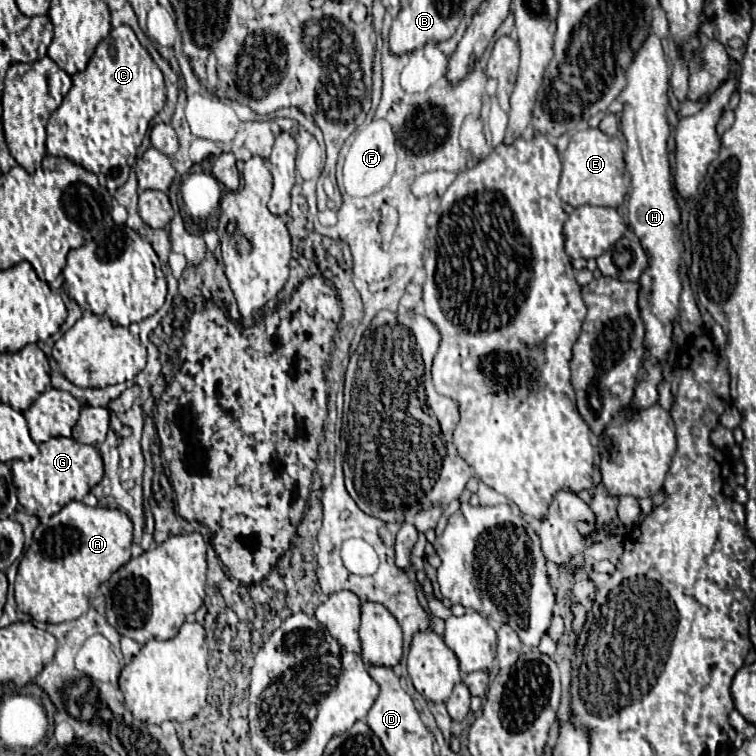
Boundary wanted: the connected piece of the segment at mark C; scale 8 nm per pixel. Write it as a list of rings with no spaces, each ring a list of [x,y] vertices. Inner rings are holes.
[[[130,26],[112,28],[96,46],[86,70],[72,76],[68,96],[64,96],[64,102],[48,118],[46,152],[50,156],[66,156],[94,172],[100,184],[114,194],[128,180],[138,146],[164,102],[164,76],[148,50],[138,42]]]

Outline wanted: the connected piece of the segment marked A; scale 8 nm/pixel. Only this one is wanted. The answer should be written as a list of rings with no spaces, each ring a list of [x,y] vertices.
[[[76,500],[68,502],[58,514],[50,518],[48,524],[40,524],[34,530],[34,542],[24,552],[14,582],[14,596],[18,608],[44,624],[60,624],[86,614],[90,598],[94,596],[98,586],[110,580],[110,576],[130,560],[130,546],[132,546],[132,520],[128,518],[126,512],[100,506],[90,508],[84,502]]]

